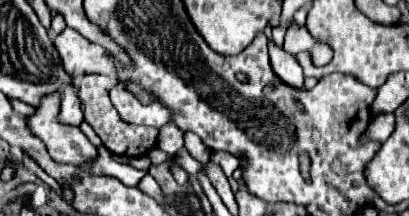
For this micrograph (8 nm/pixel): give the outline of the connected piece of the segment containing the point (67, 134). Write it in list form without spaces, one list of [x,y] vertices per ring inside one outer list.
[[[60,91],[48,93],[40,99],[40,105],[32,115],[24,117],[30,133],[38,137],[54,161],[64,163],[82,163],[96,155],[96,147],[80,131],[80,127],[64,125],[58,121],[60,115]]]

